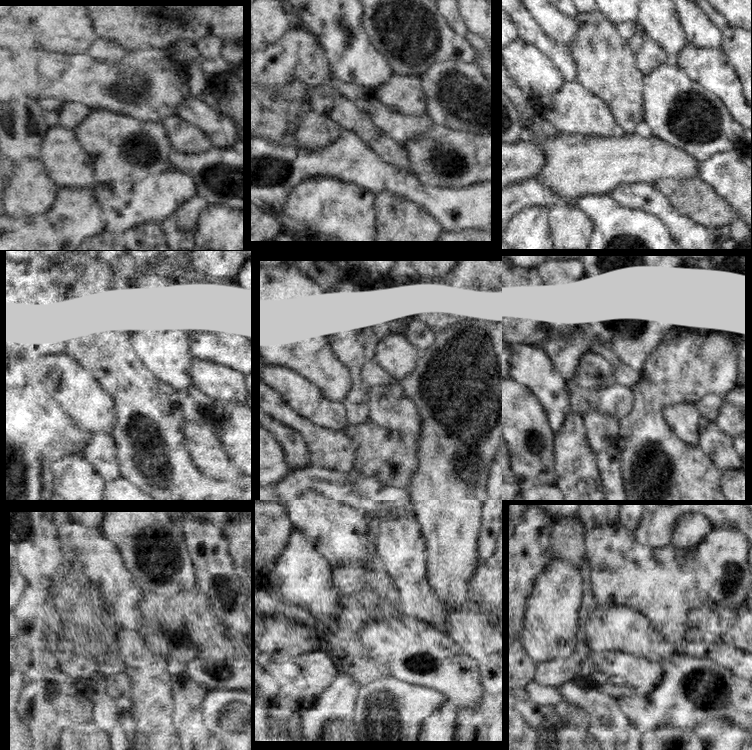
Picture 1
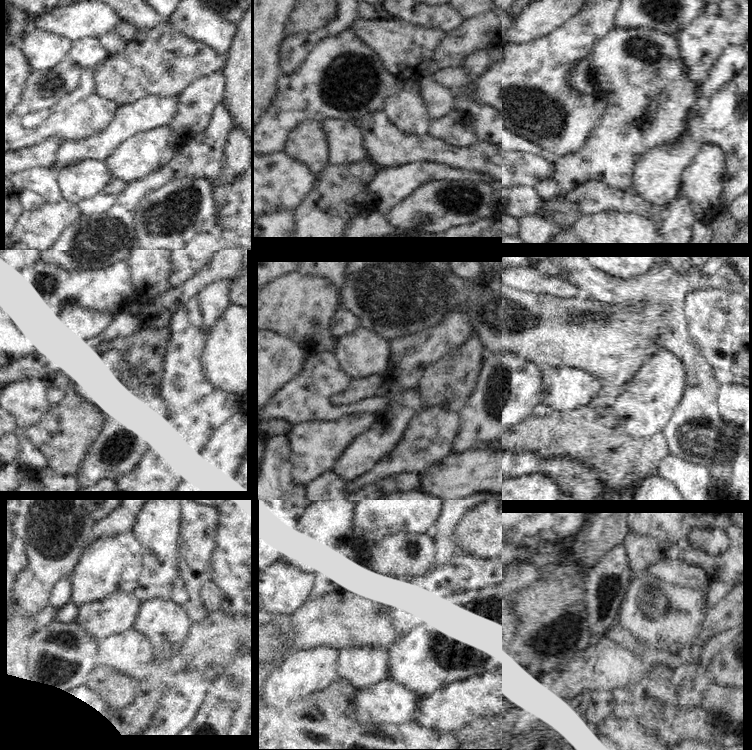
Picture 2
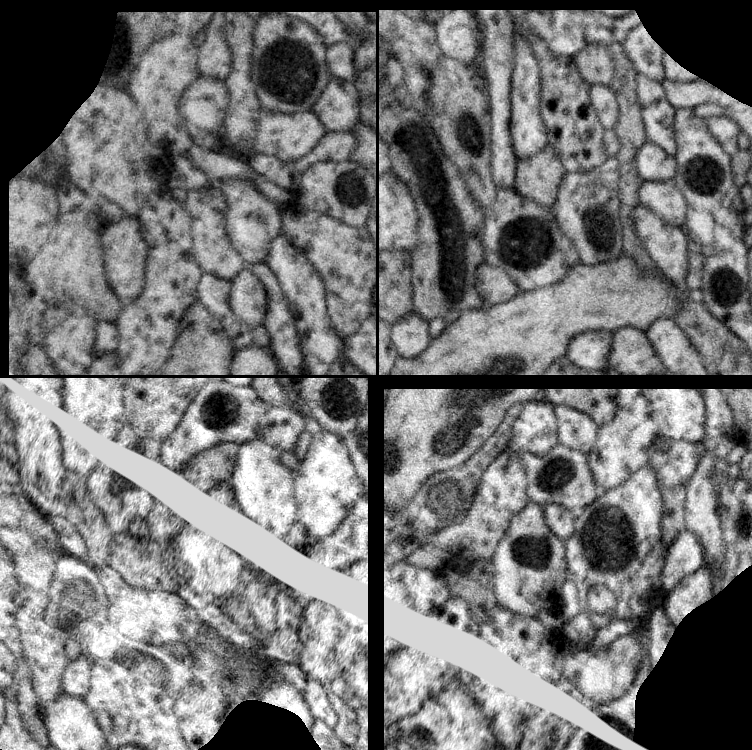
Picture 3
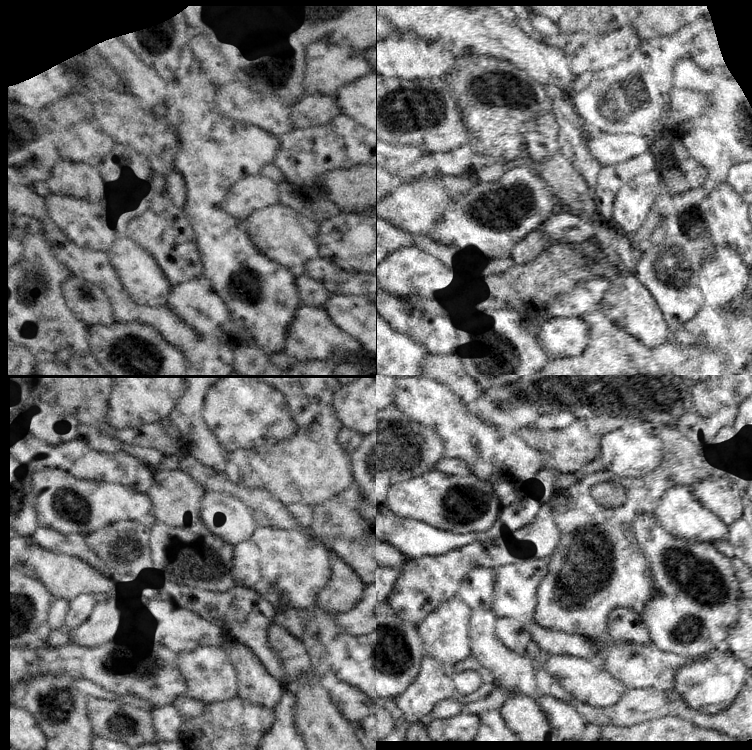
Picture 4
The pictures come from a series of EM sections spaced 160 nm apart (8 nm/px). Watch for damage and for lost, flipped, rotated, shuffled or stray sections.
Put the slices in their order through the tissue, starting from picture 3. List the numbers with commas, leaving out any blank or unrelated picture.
3, 1, 2, 4

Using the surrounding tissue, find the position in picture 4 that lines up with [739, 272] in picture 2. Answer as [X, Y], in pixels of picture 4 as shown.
[748, 407]

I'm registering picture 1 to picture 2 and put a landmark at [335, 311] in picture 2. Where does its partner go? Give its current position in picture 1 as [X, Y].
[433, 327]

